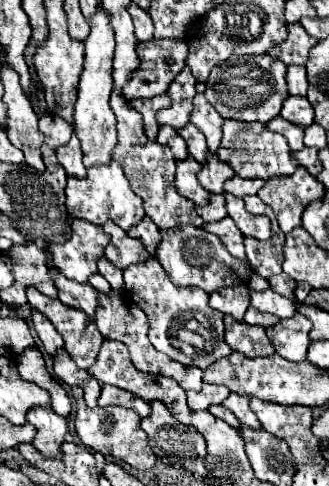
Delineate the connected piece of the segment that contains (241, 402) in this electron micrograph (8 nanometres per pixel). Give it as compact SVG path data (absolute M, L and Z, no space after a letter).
M230 393L230 395L224 399L224 407L230 409L230 411L238 417L240 425L252 427L252 429L260 429L260 423L258 423L256 415L254 415L252 409L250 409L250 397L248 397L248 395Z

